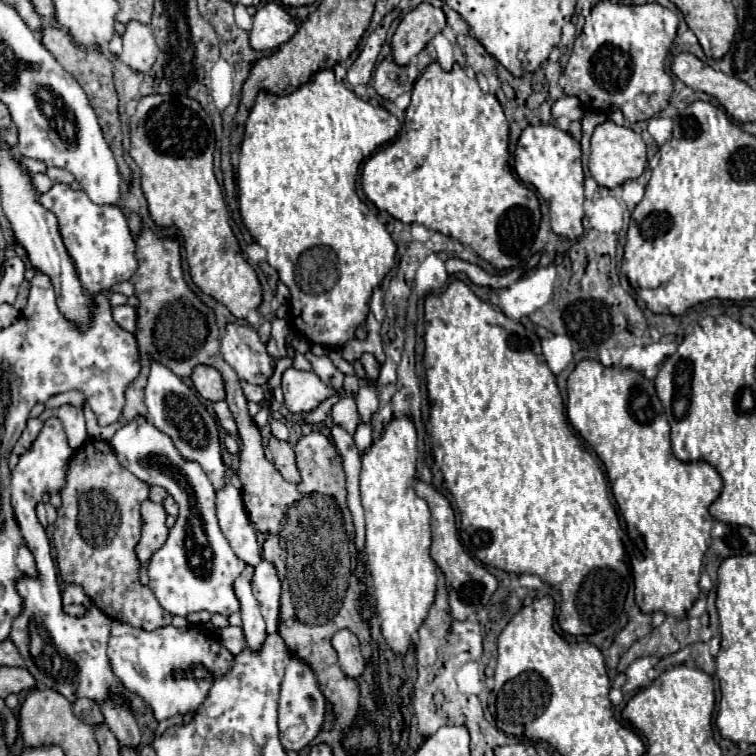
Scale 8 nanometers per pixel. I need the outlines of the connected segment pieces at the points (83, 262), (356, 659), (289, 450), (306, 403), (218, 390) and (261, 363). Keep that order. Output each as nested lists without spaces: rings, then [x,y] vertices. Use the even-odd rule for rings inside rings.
[[[55,183],[51,191],[39,197],[39,201],[57,215],[61,237],[87,291],[99,293],[115,283],[131,279],[137,271],[135,241],[129,233],[127,219],[117,205],[95,205],[85,191],[73,191],[69,185],[61,183]]]
[[[341,629],[335,633],[333,637],[333,647],[335,651],[339,653],[339,665],[341,665],[341,671],[347,675],[347,677],[361,677],[363,671],[365,671],[365,659],[359,651],[359,641],[357,637],[347,631],[347,629]]]
[[[271,439],[269,441],[269,449],[273,453],[273,463],[279,469],[279,473],[283,475],[283,479],[287,479],[289,483],[301,483],[301,475],[295,467],[295,453],[293,447],[287,441],[279,441],[279,439]]]
[[[293,367],[283,373],[281,387],[285,393],[285,405],[293,413],[309,413],[337,393],[337,389],[325,385],[313,371],[299,371]]]
[[[197,365],[193,375],[193,385],[201,397],[209,401],[223,401],[225,399],[225,383],[221,373],[209,365]]]
[[[229,323],[221,339],[221,357],[237,371],[239,379],[255,385],[267,385],[273,375],[275,361],[267,355],[253,327]]]

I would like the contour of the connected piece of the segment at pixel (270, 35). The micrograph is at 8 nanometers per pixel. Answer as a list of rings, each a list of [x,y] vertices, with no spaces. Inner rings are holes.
[[[269,1],[253,17],[253,29],[249,33],[251,47],[255,51],[277,49],[287,43],[297,31],[293,17],[275,1]]]

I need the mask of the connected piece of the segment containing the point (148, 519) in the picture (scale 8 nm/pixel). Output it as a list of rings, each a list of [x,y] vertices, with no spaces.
[[[145,499],[141,503],[141,517],[143,517],[143,535],[137,543],[137,557],[141,563],[145,563],[165,541],[169,527],[165,525],[167,513],[159,503],[153,503],[151,499]]]

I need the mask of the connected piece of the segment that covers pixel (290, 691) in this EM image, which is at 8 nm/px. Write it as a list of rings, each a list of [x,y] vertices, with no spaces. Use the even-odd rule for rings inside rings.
[[[293,657],[285,669],[285,679],[281,685],[279,697],[279,731],[281,731],[281,745],[289,751],[301,751],[307,747],[317,733],[321,731],[323,719],[327,711],[327,701],[319,689],[317,677],[313,669],[299,657]]]

